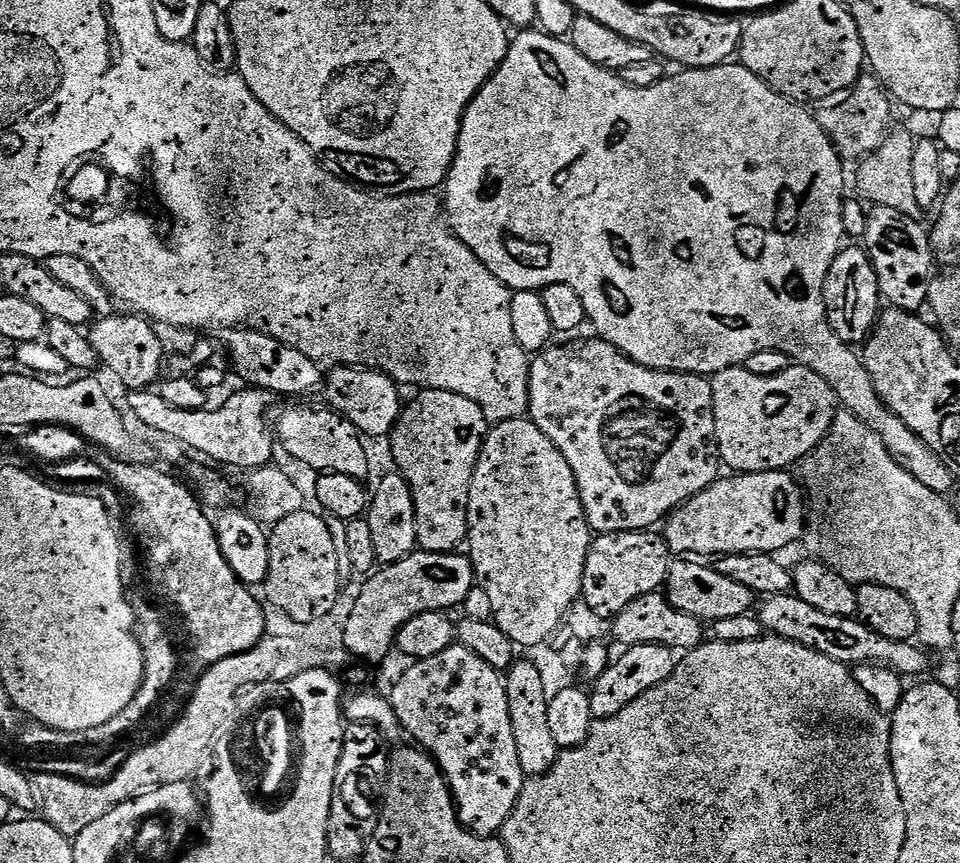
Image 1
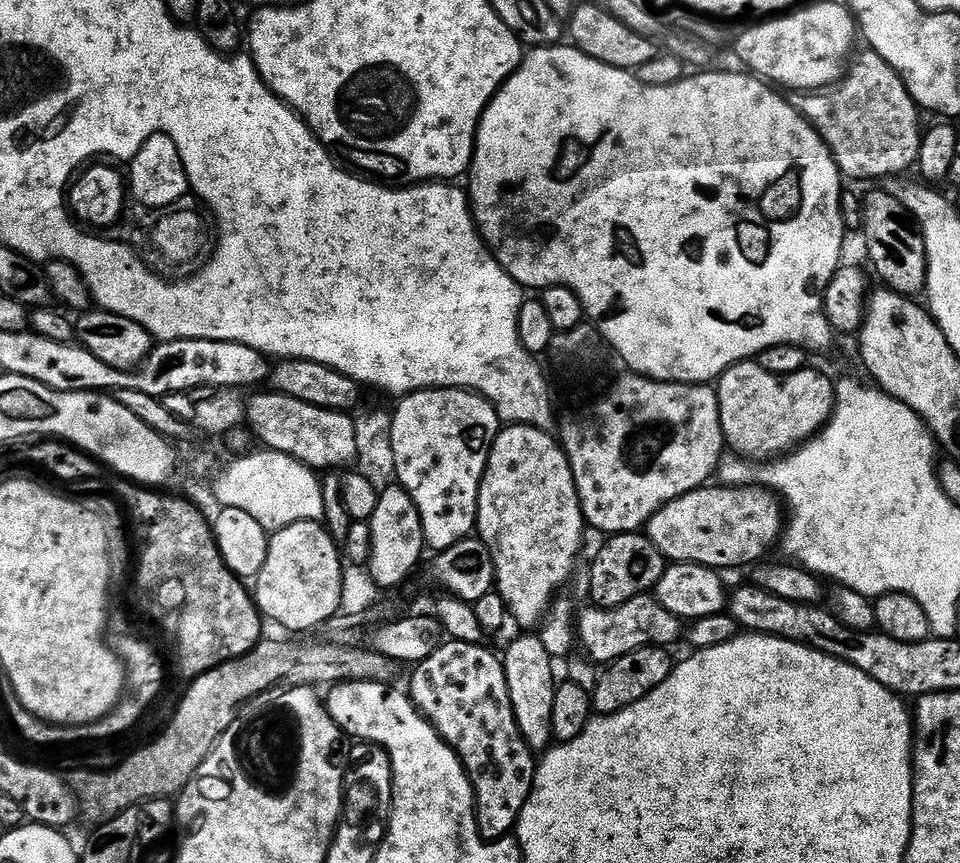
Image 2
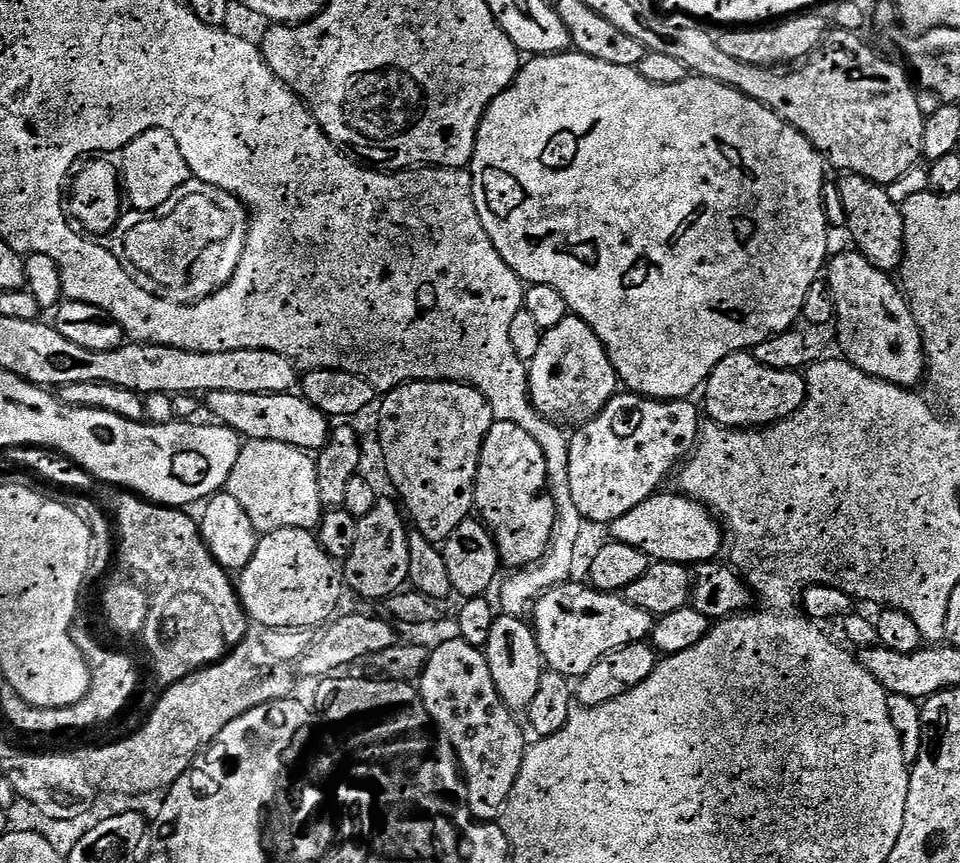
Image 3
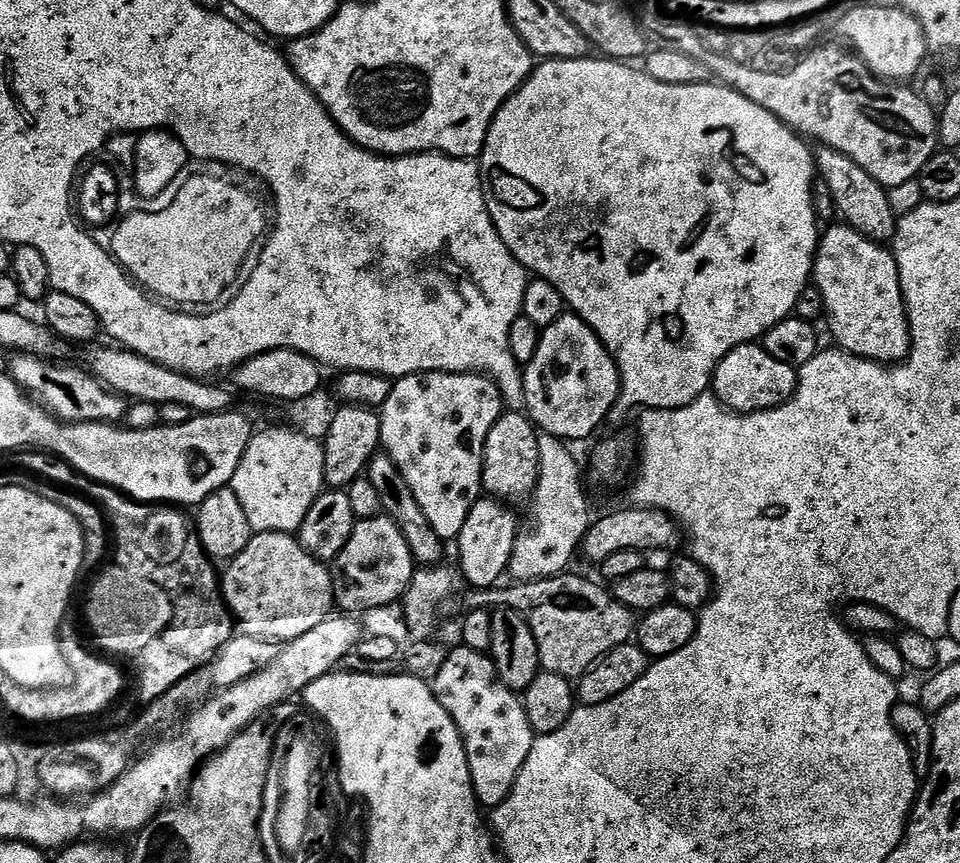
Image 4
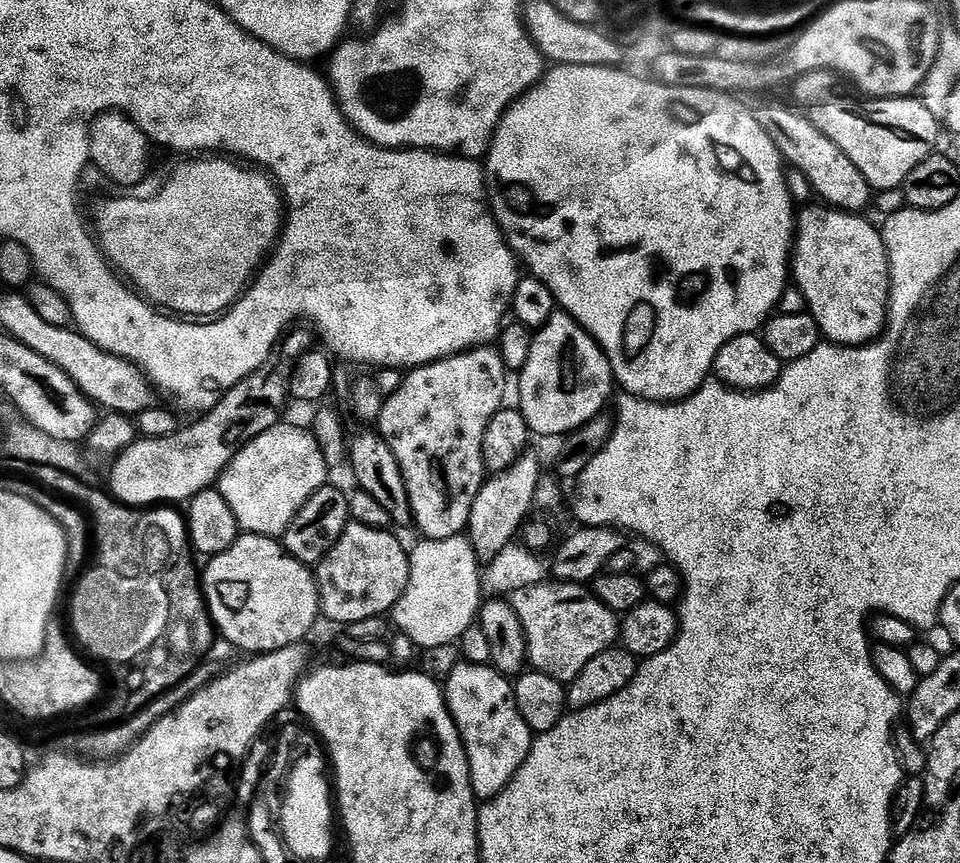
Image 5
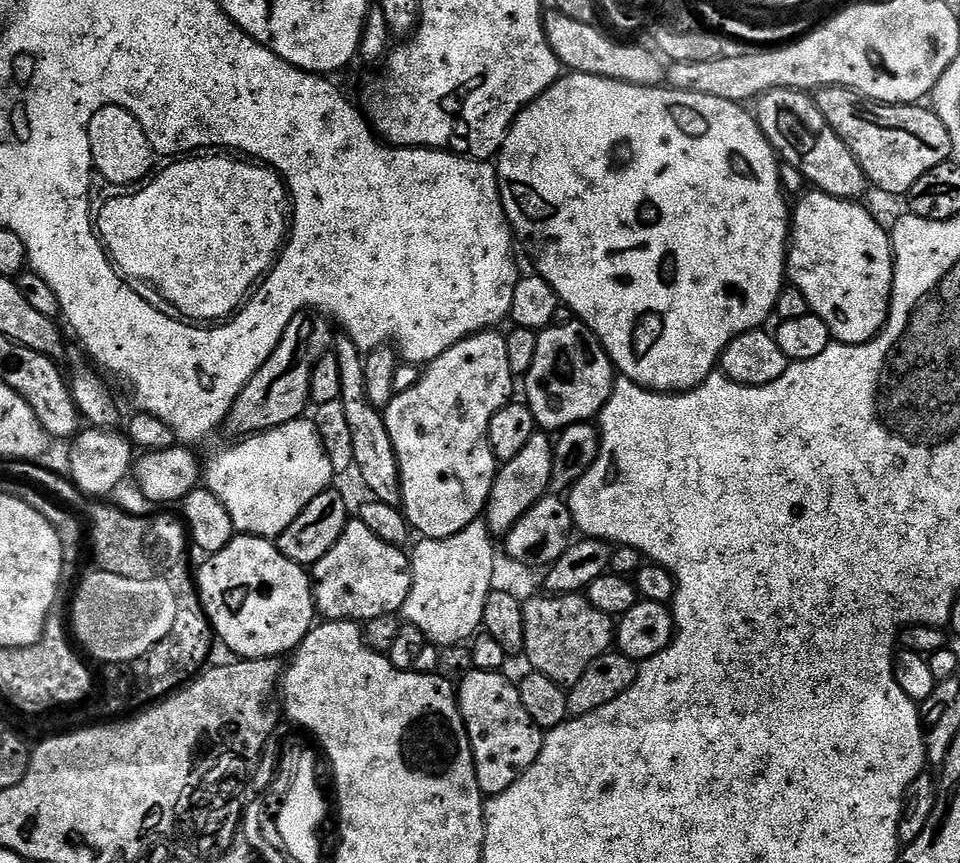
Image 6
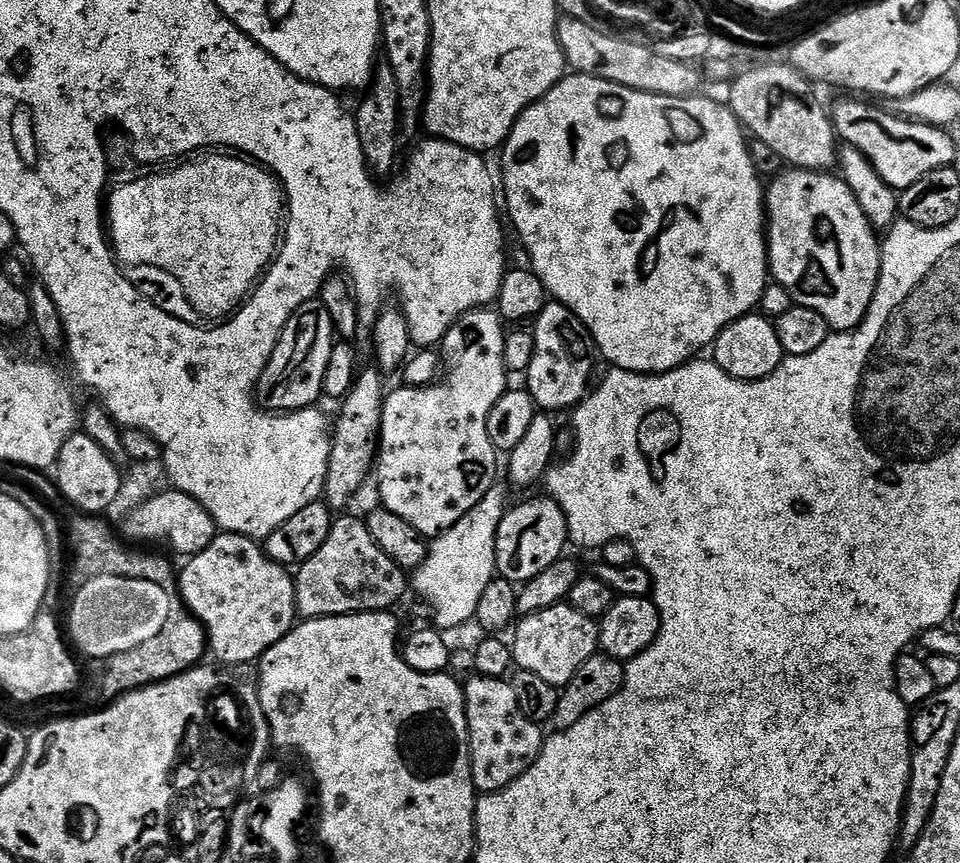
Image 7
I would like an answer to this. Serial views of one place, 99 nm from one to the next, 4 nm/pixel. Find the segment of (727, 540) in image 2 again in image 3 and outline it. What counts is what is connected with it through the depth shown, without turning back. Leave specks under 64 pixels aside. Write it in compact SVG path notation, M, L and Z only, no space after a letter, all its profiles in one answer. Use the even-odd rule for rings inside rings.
M661 491L646 502L634 506L630 514L622 514L622 518L610 526L611 539L626 542L626 546L634 546L634 550L642 550L642 554L646 554L652 562L665 560L695 566L715 561L719 557L716 555L724 548L724 540L726 544L726 532L721 521L712 509L699 500L668 491Z

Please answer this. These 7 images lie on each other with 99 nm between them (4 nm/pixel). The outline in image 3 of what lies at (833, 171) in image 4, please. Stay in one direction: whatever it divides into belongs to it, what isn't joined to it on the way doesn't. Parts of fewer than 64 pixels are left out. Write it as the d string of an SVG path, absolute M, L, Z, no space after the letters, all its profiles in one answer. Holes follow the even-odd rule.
M844 174L840 180L840 204L852 231L852 240L858 251L878 270L895 273L904 263L904 213L901 205L892 201L887 187L875 184L861 176Z

